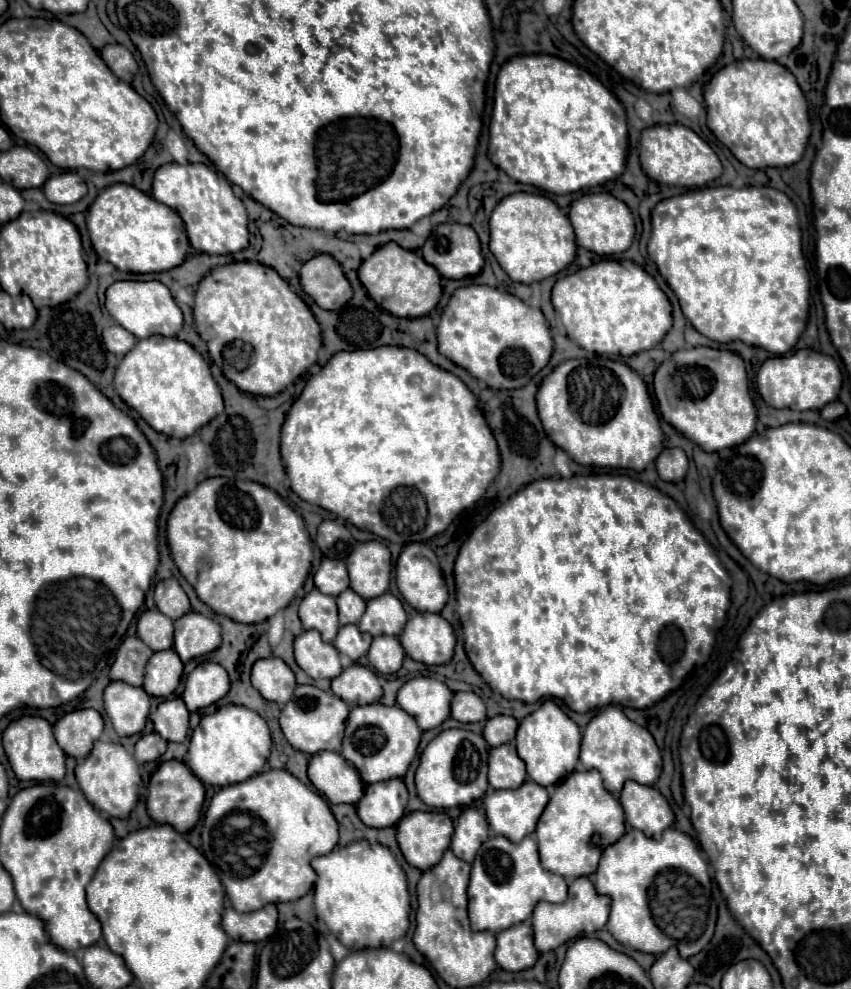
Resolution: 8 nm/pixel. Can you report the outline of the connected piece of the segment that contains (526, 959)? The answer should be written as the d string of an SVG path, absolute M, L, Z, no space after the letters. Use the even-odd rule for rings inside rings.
M528 923L514 925L510 929L504 929L496 935L496 963L506 971L524 971L530 969L536 959L538 951L534 947L532 939L532 927Z

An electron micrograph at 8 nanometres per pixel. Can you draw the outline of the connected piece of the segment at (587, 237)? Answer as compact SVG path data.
M590 193L590 195L576 199L570 205L568 219L574 227L576 243L580 247L596 253L596 255L624 253L632 245L632 239L634 239L634 233L636 233L634 217L632 217L630 209L626 207L626 203L618 201L610 193Z

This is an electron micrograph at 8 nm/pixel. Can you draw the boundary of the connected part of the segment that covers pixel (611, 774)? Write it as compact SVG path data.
M616 705L604 707L588 725L582 737L580 763L584 769L596 769L602 773L604 787L610 793L620 793L624 783L636 781L640 785L654 785L662 773L662 757L652 733L630 721L624 711Z

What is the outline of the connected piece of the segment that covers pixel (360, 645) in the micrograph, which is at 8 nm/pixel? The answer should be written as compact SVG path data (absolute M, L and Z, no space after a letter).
M356 625L340 627L334 639L334 647L338 649L338 653L350 657L352 661L358 661L360 657L364 657L368 653L370 643L372 643L372 637L368 633L362 633Z

